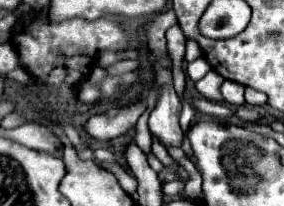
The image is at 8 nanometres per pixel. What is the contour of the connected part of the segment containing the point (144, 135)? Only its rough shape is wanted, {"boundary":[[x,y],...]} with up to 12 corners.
{"boundary":[[147,112],[137,120],[135,142],[147,154],[151,150],[151,132]]}

